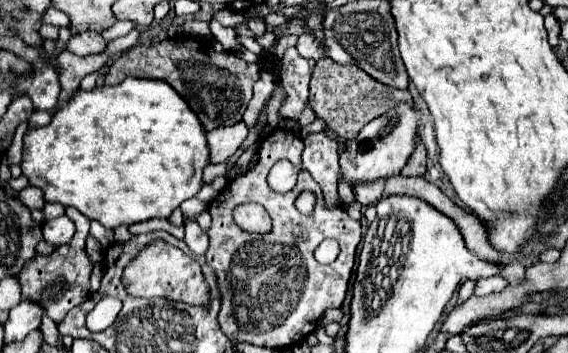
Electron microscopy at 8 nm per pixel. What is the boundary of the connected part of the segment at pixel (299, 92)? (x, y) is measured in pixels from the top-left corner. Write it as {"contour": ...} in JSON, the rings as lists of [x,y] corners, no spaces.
{"contour":[[[295,47],[287,49],[281,59],[281,75],[279,81],[285,87],[285,103],[281,109],[283,119],[297,119],[301,125],[309,125],[315,119],[315,113],[311,113],[307,105],[309,97],[309,77],[315,65],[309,65],[307,59],[303,59]]]}

